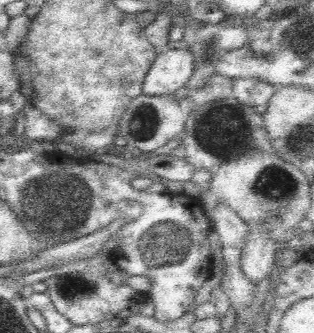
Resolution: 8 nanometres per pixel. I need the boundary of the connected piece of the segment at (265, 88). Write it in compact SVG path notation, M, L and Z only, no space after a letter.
M254 77L234 79L232 95L241 103L262 110L275 93L275 86Z

